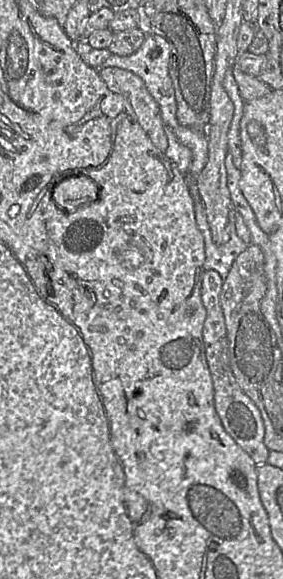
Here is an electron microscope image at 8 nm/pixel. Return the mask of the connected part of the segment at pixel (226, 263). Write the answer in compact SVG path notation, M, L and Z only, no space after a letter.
M234 218L227 224L228 240L223 244L215 244L212 235L205 234L205 260L204 270L213 270L220 274L223 279L227 276L236 258L250 245L245 242L236 232Z

